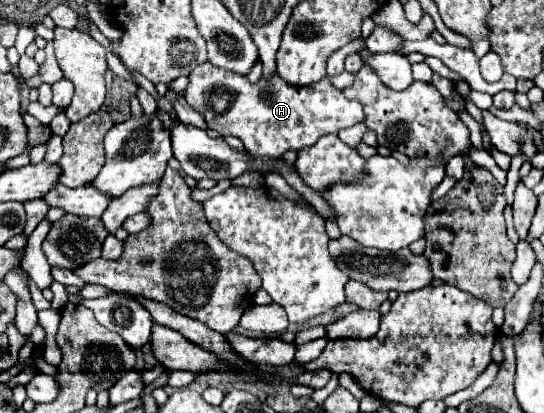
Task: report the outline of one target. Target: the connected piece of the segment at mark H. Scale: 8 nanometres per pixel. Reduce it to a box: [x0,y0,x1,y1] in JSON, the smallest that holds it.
[186,61,364,157]

